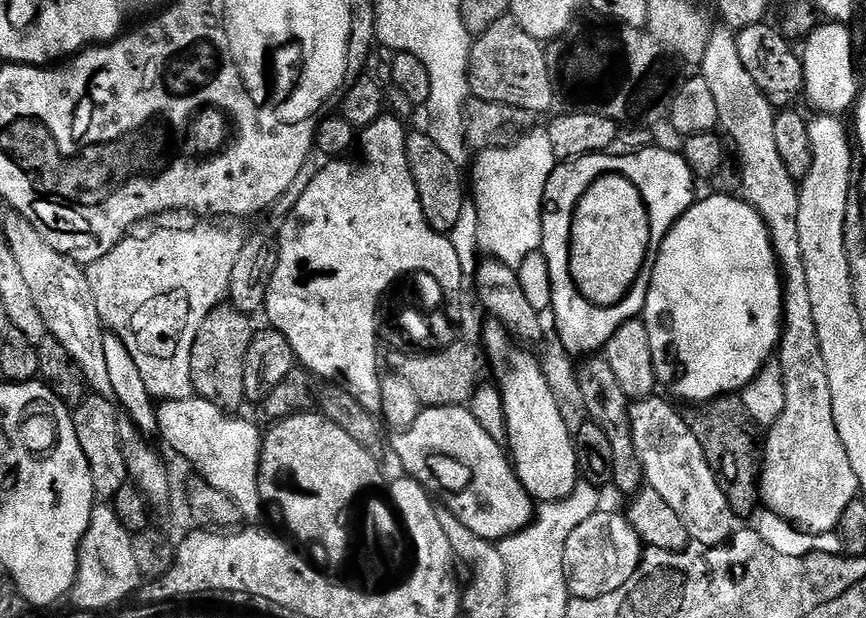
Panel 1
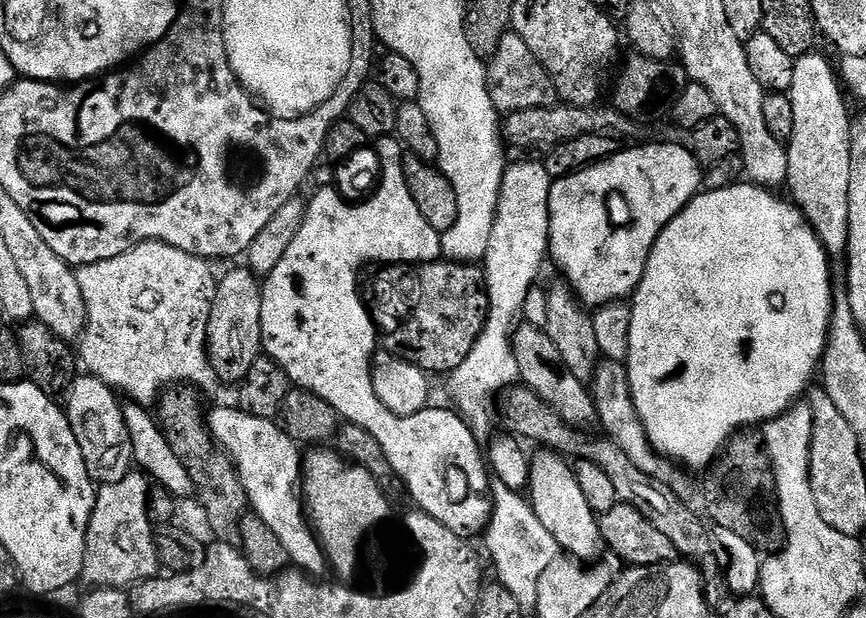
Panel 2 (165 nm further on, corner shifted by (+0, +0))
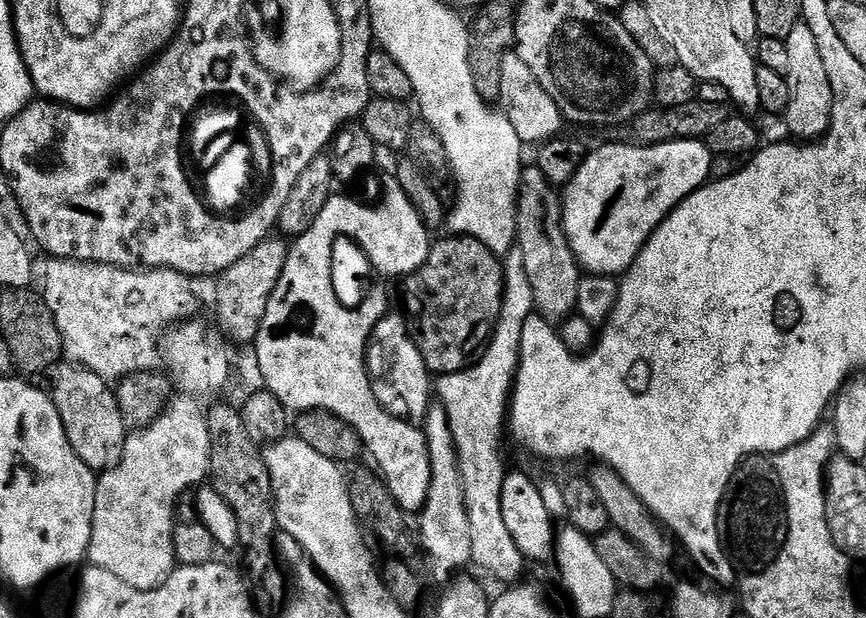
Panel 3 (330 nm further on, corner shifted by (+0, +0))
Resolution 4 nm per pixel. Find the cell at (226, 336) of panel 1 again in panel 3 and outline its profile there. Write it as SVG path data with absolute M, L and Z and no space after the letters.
M269 238L258 242L250 254L238 258L238 262L221 272L215 281L216 316L220 319L218 328L233 345L251 345L255 341L262 318L266 318L270 294L274 294L274 286L278 278L282 278L289 247L289 241L284 238Z

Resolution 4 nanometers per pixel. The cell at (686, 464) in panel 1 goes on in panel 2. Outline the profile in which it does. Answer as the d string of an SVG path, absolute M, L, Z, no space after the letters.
M601 359L597 364L595 374L590 381L590 391L596 403L596 414L601 431L611 436L612 440L618 442L620 446L630 455L630 460L638 470L650 474L660 483L667 484L675 494L681 498L689 497L690 482L684 476L681 469L677 468L670 460L653 451L652 445L645 434L644 424L637 416L636 407L633 404L632 394L628 388L627 365L619 360Z

